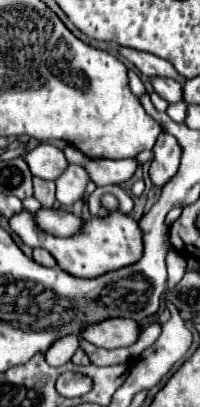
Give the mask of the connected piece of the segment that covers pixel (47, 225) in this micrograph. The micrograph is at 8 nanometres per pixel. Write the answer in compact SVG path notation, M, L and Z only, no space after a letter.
M42 207L36 213L32 213L32 217L42 231L50 235L58 235L58 237L70 237L82 227L82 219L64 209L44 209Z

